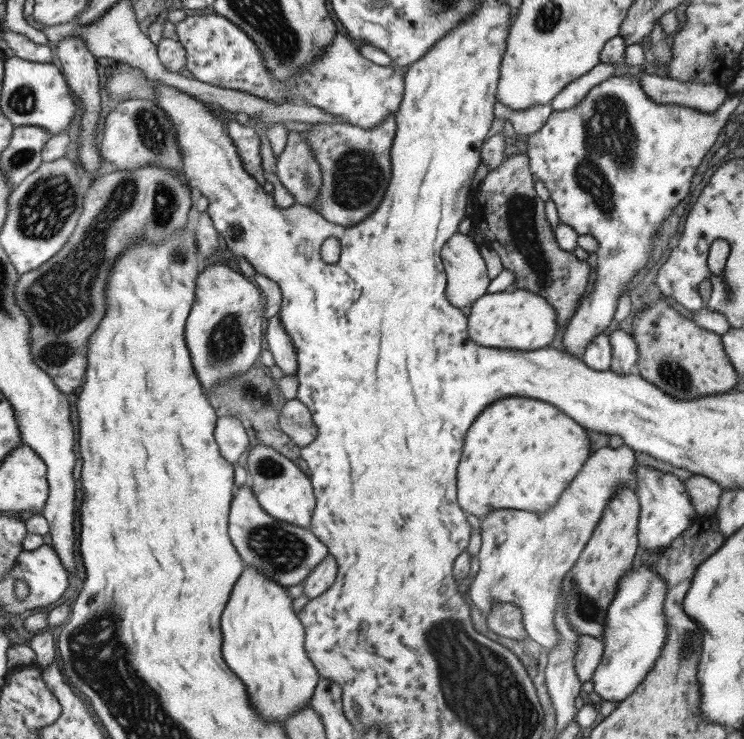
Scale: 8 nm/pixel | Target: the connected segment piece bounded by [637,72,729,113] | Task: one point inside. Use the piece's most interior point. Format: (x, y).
(704, 97)

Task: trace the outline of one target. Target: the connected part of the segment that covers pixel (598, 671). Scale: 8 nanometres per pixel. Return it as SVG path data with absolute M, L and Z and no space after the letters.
M641 564L636 568L631 566L617 580L617 592L609 602L603 624L603 653L590 680L593 682L593 692L602 702L618 703L625 699L643 682L645 675L657 661L657 655L667 637L662 616L663 599L665 580L654 574L649 565Z

